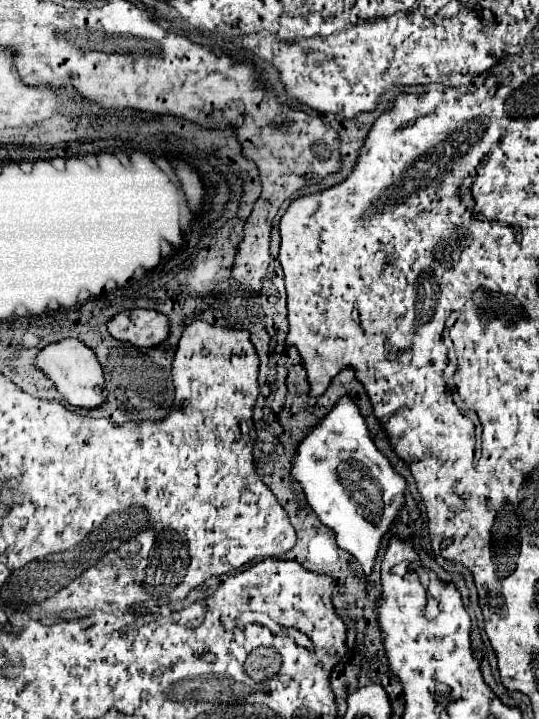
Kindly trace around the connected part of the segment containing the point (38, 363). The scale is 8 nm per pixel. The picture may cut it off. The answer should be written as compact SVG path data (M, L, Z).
M65 338L41 348L35 358L35 368L39 368L57 386L57 392L73 406L95 408L107 396L101 364L97 362L95 354L77 338Z

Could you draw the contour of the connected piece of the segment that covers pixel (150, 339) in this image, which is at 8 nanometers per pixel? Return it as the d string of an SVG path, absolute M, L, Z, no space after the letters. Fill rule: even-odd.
M125 310L107 322L113 338L133 346L155 346L167 338L167 318L157 310Z

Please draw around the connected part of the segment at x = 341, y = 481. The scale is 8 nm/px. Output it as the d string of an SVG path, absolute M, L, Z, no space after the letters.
M343 394L333 404L329 414L325 414L313 428L309 428L309 434L297 444L295 454L291 458L291 476L303 488L307 504L313 508L319 520L337 534L339 548L351 552L361 562L365 574L371 574L381 536L389 530L397 510L403 506L405 480L391 468L389 460L377 450L367 430L367 424L351 396Z

